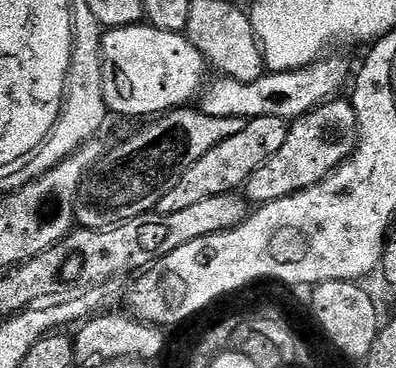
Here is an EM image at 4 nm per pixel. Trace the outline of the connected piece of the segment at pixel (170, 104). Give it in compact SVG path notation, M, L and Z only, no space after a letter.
M147 22L105 31L102 42L102 90L106 94L109 113L155 118L165 112L175 112L178 108L191 105L201 95L209 79L208 72L208 61L188 41L187 35L158 30Z

